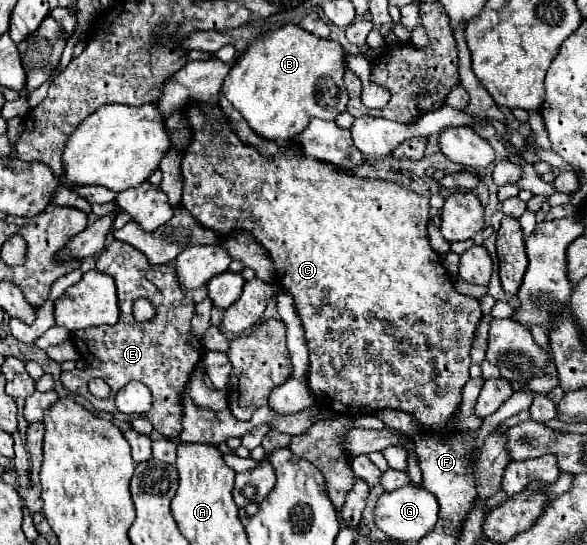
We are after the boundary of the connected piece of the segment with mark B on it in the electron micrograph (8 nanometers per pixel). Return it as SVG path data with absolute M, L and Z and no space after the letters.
M287 23L251 39L227 73L223 93L255 133L273 141L291 141L297 133L307 129L313 117L333 121L345 111L345 67L345 49L341 43L321 39Z

